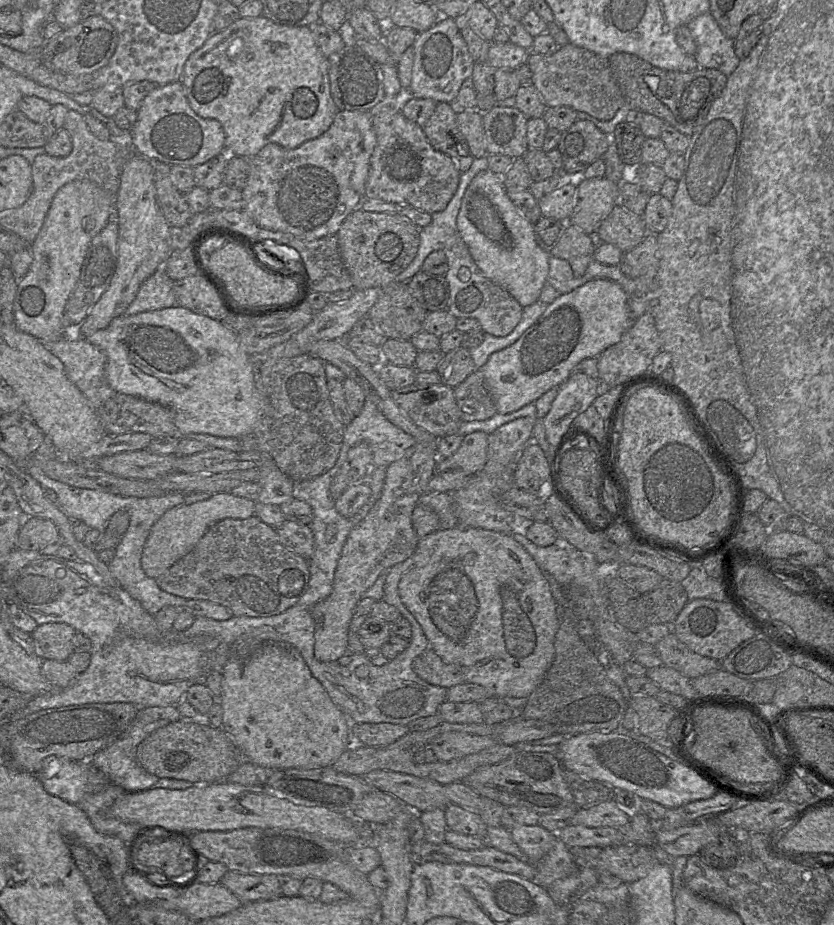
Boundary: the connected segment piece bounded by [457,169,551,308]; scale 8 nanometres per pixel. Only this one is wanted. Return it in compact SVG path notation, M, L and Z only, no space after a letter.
M487 169L472 179L457 216L457 233L482 274L506 290L522 308L539 300L547 283L550 249L537 244L534 224L510 200L502 176Z

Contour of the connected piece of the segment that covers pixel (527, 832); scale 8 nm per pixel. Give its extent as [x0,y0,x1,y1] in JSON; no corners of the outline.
[510,825,556,864]

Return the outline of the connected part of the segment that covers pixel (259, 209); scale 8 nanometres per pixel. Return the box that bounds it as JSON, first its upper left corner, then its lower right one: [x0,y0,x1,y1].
[242,111,376,240]

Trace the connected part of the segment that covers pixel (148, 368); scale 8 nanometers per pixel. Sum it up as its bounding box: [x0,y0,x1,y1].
[87,307,265,438]

